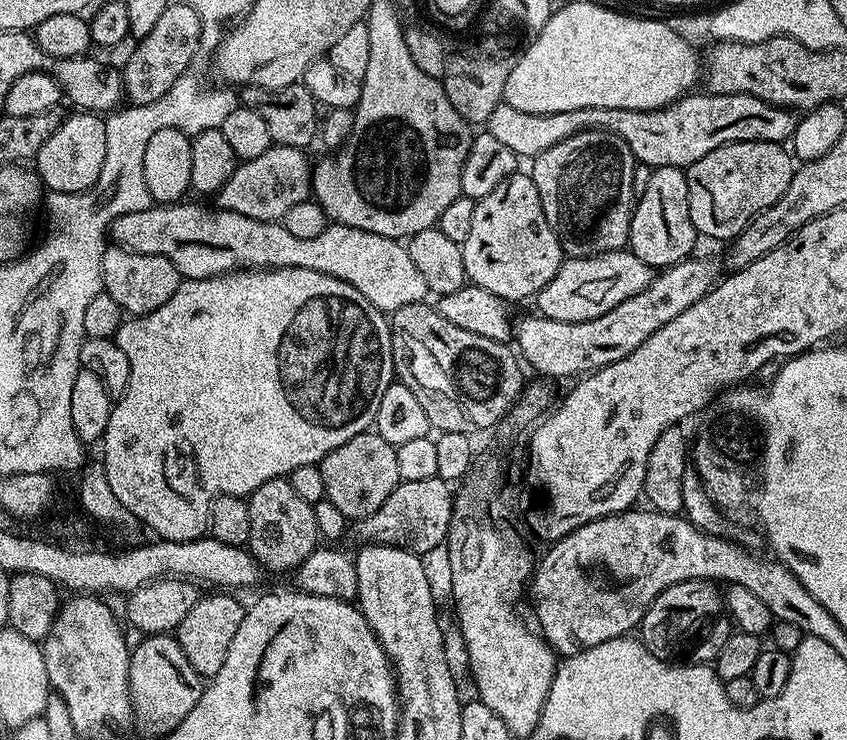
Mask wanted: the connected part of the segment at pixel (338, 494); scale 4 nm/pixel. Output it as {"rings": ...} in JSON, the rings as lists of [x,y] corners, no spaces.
{"rings":[[[369,430],[362,434],[354,434],[342,446],[330,450],[319,465],[322,474],[322,483],[326,486],[325,497],[342,510],[349,521],[359,522],[374,514],[390,494],[401,484],[398,474],[398,454],[396,445],[386,442],[375,430]]]}

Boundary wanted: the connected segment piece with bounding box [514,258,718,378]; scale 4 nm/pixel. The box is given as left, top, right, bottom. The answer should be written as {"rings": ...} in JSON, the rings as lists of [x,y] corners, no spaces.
{"rings":[[[696,259],[681,260],[679,264],[663,269],[653,275],[650,286],[646,286],[642,294],[634,294],[634,298],[618,302],[614,310],[586,322],[562,322],[539,314],[524,316],[521,320],[519,317],[514,324],[514,344],[523,363],[544,376],[580,378],[626,358],[638,350],[650,334],[662,330],[666,322],[674,322],[682,310],[690,310],[690,306],[694,306],[694,302],[703,298],[717,283],[715,262]]]}

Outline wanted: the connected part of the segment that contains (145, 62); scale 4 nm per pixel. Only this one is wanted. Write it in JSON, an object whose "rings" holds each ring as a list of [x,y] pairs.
{"rings":[[[170,2],[166,11],[158,17],[158,23],[150,34],[139,37],[137,50],[122,69],[124,94],[129,105],[158,102],[186,70],[195,65],[200,50],[200,19],[190,6],[182,2]]]}

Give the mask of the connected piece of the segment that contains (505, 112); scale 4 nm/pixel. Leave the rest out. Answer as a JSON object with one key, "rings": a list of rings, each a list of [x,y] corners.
{"rings":[[[713,92],[704,96],[696,95],[681,96],[674,103],[649,112],[621,108],[579,108],[534,114],[526,110],[514,110],[514,106],[501,102],[489,117],[486,131],[494,134],[494,138],[503,142],[509,150],[514,150],[518,158],[534,158],[550,150],[550,146],[558,146],[558,142],[593,128],[618,134],[618,138],[630,146],[634,158],[651,169],[674,166],[686,170],[698,162],[698,158],[706,158],[710,150],[718,150],[718,146],[751,140],[775,144],[788,142],[796,129],[798,116],[795,111],[775,108],[770,102],[762,102],[762,98],[754,98],[750,94]]]}

